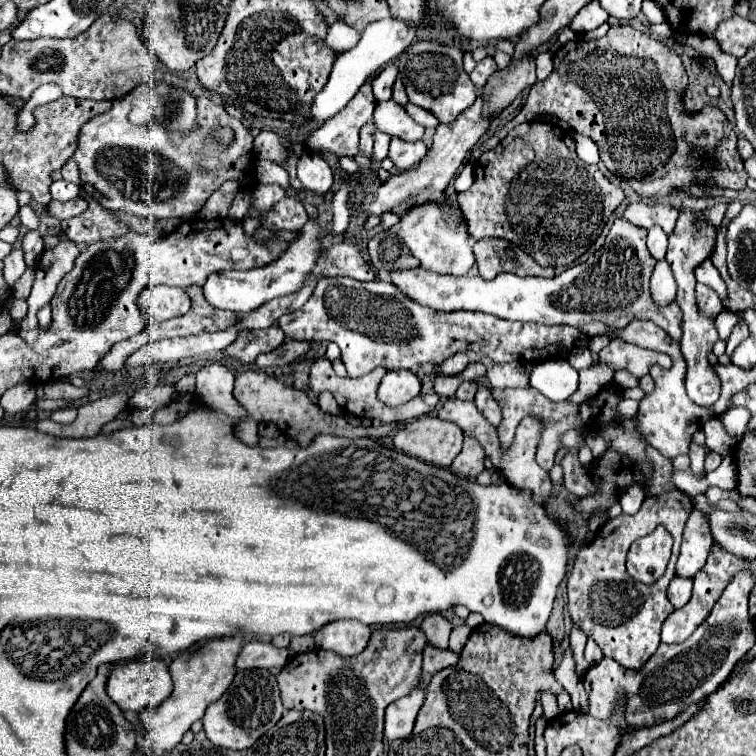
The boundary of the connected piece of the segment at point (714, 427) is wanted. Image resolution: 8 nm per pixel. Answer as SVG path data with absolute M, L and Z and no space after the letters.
M718 418L708 420L708 422L702 426L702 430L704 430L704 434L706 434L706 446L708 446L712 452L718 452L718 454L726 456L726 454L730 454L732 448L736 446L734 440L724 432L724 428L722 428L722 424L720 424Z

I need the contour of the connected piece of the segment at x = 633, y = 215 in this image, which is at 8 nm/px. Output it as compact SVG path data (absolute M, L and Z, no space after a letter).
M636 200L630 202L628 208L624 210L624 220L628 220L630 224L650 230L652 226L660 226L666 234L670 234L676 226L676 218L678 218L678 210L660 202L652 202L652 200Z

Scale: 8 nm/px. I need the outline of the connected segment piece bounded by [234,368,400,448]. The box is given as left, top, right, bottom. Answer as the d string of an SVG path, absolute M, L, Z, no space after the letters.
M238 368L236 370L236 384L234 384L234 396L238 402L248 410L250 418L256 422L272 422L280 428L280 432L286 438L294 438L300 448L308 448L312 440L320 434L330 434L330 436L344 436L344 438L360 438L360 436L370 436L370 438L382 438L394 432L400 424L382 424L380 428L362 428L362 426L352 426L344 420L344 416L330 416L314 404L306 392L294 390L292 386L286 386L282 380L276 380L268 376L262 370L254 368Z

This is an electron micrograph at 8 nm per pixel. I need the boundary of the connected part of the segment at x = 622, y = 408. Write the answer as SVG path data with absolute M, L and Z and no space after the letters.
M624 398L624 400L618 404L618 412L620 412L622 416L626 416L626 418L634 418L636 412L638 412L638 402Z

